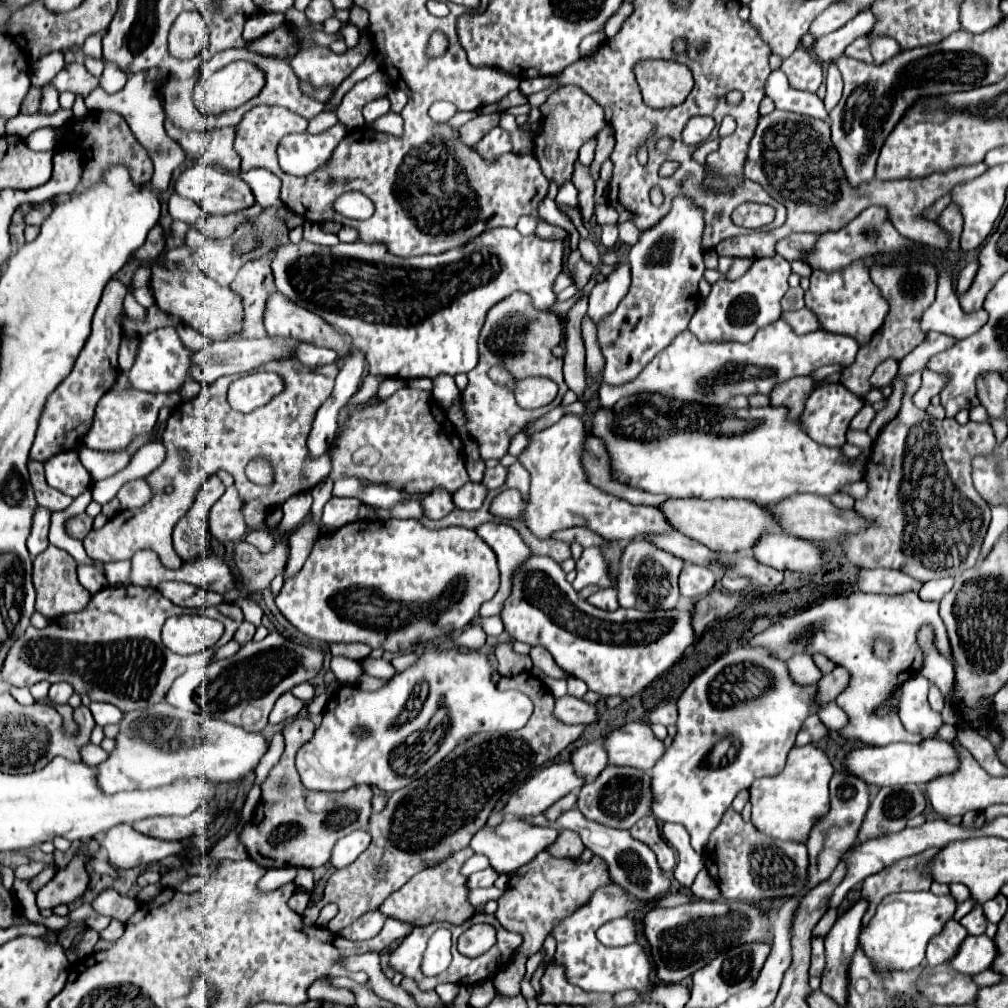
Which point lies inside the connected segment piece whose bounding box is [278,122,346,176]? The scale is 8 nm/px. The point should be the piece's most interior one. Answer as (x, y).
(299, 154)

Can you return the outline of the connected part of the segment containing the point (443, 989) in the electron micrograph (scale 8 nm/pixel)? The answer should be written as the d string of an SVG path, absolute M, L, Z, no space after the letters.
M438 984L436 990L444 1002L452 1002L458 994L458 984Z

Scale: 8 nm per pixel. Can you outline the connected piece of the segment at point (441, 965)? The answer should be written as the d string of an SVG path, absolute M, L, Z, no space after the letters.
M447 928L436 930L436 934L430 938L430 944L422 958L422 972L426 976L434 976L442 972L452 961L451 954L452 935Z

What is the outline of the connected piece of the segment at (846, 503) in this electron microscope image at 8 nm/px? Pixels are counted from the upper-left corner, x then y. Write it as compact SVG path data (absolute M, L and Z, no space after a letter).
M842 492L832 494L832 496L830 496L830 502L832 502L834 506L840 506L842 510L850 510L850 508L854 506L854 498L850 498L848 494L842 494Z

